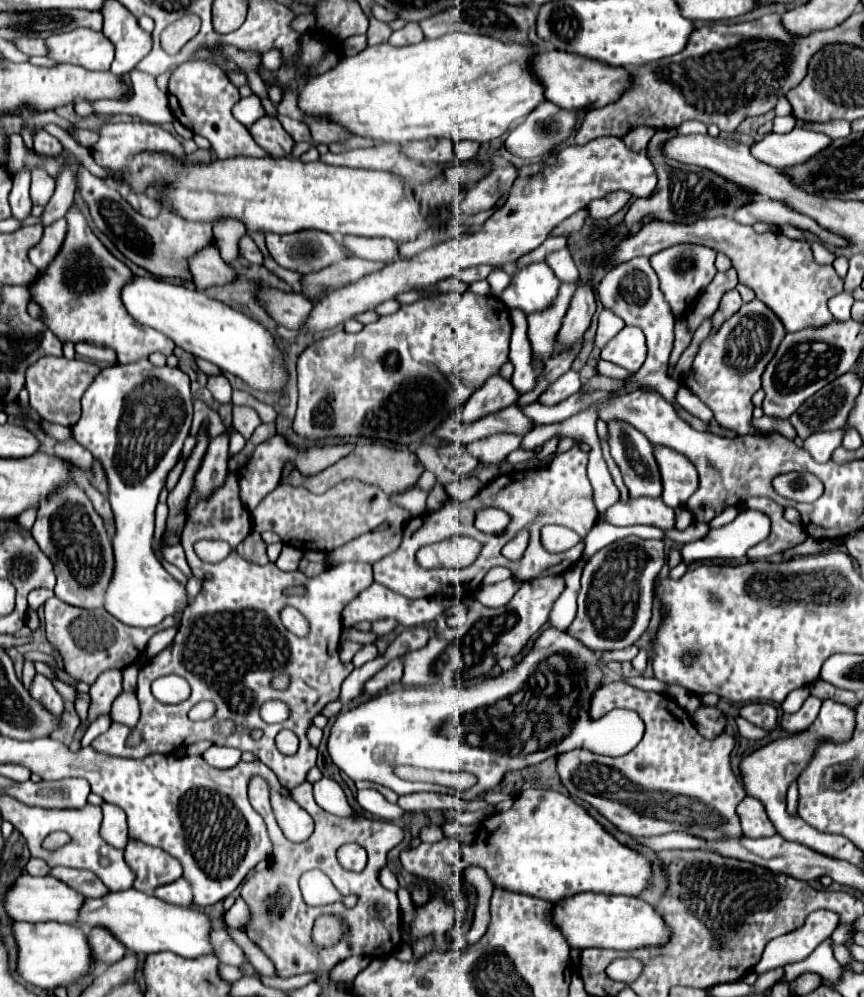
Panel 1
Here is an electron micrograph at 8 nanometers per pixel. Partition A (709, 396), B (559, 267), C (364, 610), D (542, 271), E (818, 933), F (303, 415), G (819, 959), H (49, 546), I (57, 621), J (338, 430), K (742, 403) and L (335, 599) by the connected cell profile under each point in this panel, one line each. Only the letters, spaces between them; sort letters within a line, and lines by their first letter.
A K
B
C
D
E
F J
G
H
I
L

